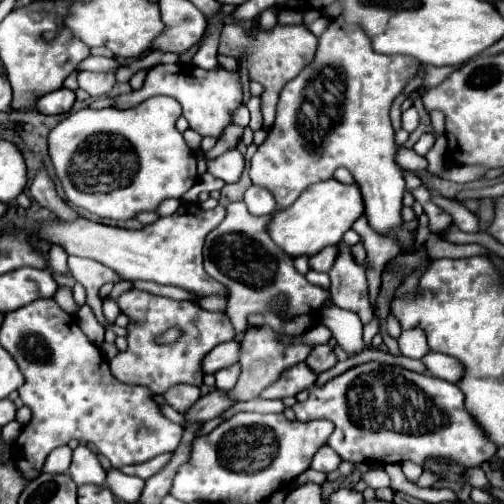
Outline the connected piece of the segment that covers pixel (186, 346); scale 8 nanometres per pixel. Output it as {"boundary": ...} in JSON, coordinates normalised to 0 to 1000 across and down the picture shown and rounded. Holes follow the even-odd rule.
{"boundary":[[[254,575],[234,591],[234,607],[238,615],[258,631],[254,643],[254,690],[246,698],[234,698],[222,714],[218,714],[218,738],[226,750],[242,754],[246,762],[270,762],[270,766],[290,766],[294,774],[302,774],[306,782],[325,782],[337,766],[345,762],[385,762],[397,766],[401,762],[401,734],[397,734],[397,714],[433,683],[452,679],[468,667],[464,647],[456,639],[456,631],[444,619],[413,619],[381,599],[353,599],[341,591],[325,591],[325,587],[306,587],[294,583],[286,575]],[[341,647],[353,647],[361,655],[361,667],[341,679],[341,683],[313,683],[313,667],[321,667],[329,655],[337,655]]]}

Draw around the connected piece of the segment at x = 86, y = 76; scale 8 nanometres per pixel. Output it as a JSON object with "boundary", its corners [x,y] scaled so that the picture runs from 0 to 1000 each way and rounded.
{"boundary":[[[155,143],[155,167],[179,190],[202,190],[226,171],[222,143]]]}

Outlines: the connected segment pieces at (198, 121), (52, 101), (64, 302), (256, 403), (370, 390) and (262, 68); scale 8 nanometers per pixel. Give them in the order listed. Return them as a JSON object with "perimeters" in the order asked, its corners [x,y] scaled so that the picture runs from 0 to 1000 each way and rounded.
{"perimeters":[[[[313,127],[294,139],[286,171],[278,179],[262,179],[254,187],[238,187],[226,194],[226,214],[250,218],[262,214],[290,194],[302,190],[341,190],[361,210],[361,230],[373,238],[381,258],[389,258],[397,270],[437,270],[440,258],[456,246],[456,226],[480,206],[480,167],[472,143],[452,143],[440,131],[429,131],[421,139],[397,139],[393,131],[377,127]]],[[[119,175],[119,179],[107,179],[107,183],[91,187],[91,190],[83,190],[75,198],[71,214],[79,222],[87,222],[87,226],[127,226],[127,222],[135,222],[143,214],[147,198],[151,198],[151,187],[143,179]]],[[[123,567],[123,571],[111,579],[107,595],[111,595],[135,623],[151,623],[151,619],[155,619],[155,607],[151,607],[151,599],[147,599],[147,591],[143,591],[143,575],[139,575],[139,571],[127,571],[127,567]]],[[[506,790],[492,798],[474,798],[460,806],[456,813],[448,813],[437,829],[440,833],[452,833],[460,821],[472,817],[508,817],[518,821],[530,819],[560,819],[565,813],[565,806],[558,794],[524,794],[518,790]]],[[[750,718],[702,726],[643,766],[623,766],[611,794],[591,798],[583,813],[599,837],[623,829],[659,833],[667,849],[651,885],[690,917],[798,921],[813,913],[841,925],[845,913],[865,913],[933,929],[976,913],[984,897],[984,885],[968,877],[921,813],[921,782],[905,762],[794,726],[758,726]]],[[[448,48],[440,56],[440,71],[437,71],[437,107],[448,111],[464,111],[464,115],[480,115],[484,107],[492,111],[492,143],[496,155],[504,163],[516,163],[524,171],[524,187],[520,194],[520,226],[524,226],[524,258],[536,258],[544,246],[544,230],[548,230],[548,206],[552,206],[552,187],[556,179],[587,151],[599,143],[599,135],[607,135],[623,111],[627,111],[627,95],[631,95],[631,75],[603,52],[556,52],[548,48],[544,60],[524,63],[524,60],[480,60],[472,48]]]]}

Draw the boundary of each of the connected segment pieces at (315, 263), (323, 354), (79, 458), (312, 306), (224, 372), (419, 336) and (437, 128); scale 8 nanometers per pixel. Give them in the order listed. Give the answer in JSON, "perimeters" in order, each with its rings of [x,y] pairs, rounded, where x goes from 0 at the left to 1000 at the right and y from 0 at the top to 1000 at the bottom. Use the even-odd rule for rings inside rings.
{"perimeters":[[[[651,488],[651,492],[635,496],[631,504],[623,504],[615,512],[615,532],[627,540],[651,540],[667,516],[667,504],[671,504],[667,488]]],[[[623,687],[619,698],[615,698],[611,710],[607,710],[611,730],[615,730],[619,738],[627,738],[627,742],[655,734],[667,718],[671,718],[671,714],[667,714],[667,706],[663,706],[663,698],[659,698],[655,687]]],[[[155,885],[143,897],[143,921],[139,921],[139,937],[143,952],[159,964],[159,960],[198,960],[206,964],[210,952],[210,933],[198,925],[190,901],[175,889],[175,885]]],[[[484,401],[452,405],[448,433],[440,437],[440,444],[409,468],[409,484],[405,484],[409,540],[437,563],[452,567],[452,575],[456,575],[452,595],[456,599],[468,595],[472,603],[480,603],[484,619],[532,619],[532,595],[560,579],[571,587],[571,627],[567,631],[583,631],[591,623],[621,625],[655,595],[655,579],[647,571],[615,563],[599,544],[591,544],[583,536],[571,504],[563,504],[556,492],[548,492],[548,484],[528,464],[532,440],[536,440],[536,429],[496,425]],[[468,560],[476,560],[476,563],[504,560],[508,567],[516,567],[520,583],[500,583],[500,579],[464,583]]],[[[460,722],[460,726],[452,726],[452,730],[433,734],[433,738],[425,742],[425,750],[429,750],[429,770],[433,770],[433,774],[460,774],[464,762],[468,762],[468,754],[472,754],[472,746],[476,746],[476,722]]],[[[813,651],[813,655],[798,655],[794,671],[794,698],[798,706],[810,710],[837,710],[841,702],[849,702],[849,683],[845,683],[845,663],[837,651]]],[[[861,220],[855,224],[855,240],[861,254],[859,270],[863,276],[877,270],[883,262],[883,234],[873,220]]]]}

